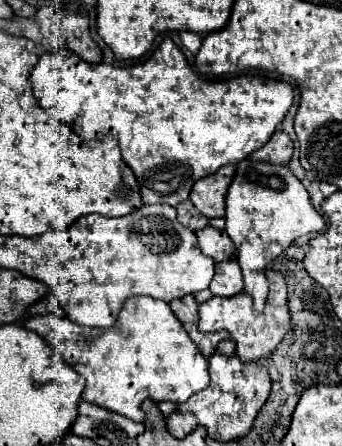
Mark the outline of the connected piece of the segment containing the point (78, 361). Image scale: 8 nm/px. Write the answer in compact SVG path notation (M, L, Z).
M134 296L124 302L124 308L118 314L118 320L110 328L86 328L70 322L68 318L60 318L56 314L34 316L24 324L28 330L38 332L84 380L86 388L82 398L90 404L106 408L110 412L122 414L130 420L144 422L142 402L150 398L152 402L172 400L176 404L186 402L192 394L204 390L210 384L208 360L198 352L196 344L184 332L180 320L174 316L170 306L162 300L154 300L150 296Z

